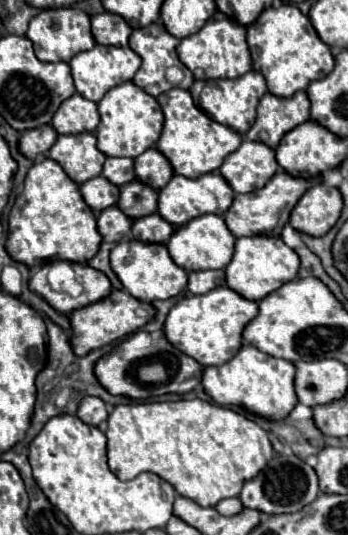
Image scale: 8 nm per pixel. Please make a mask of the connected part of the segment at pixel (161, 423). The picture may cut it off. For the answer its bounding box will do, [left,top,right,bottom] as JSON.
[106,398,274,508]

